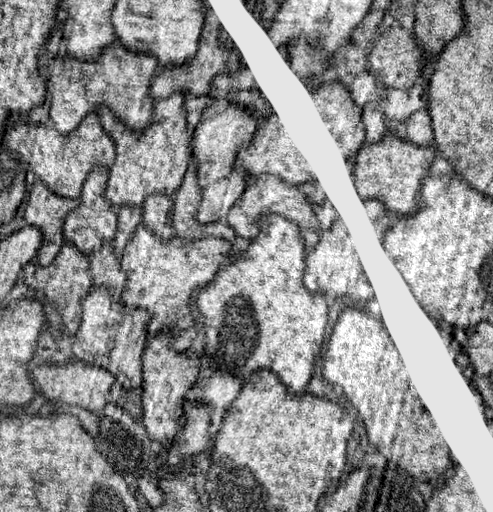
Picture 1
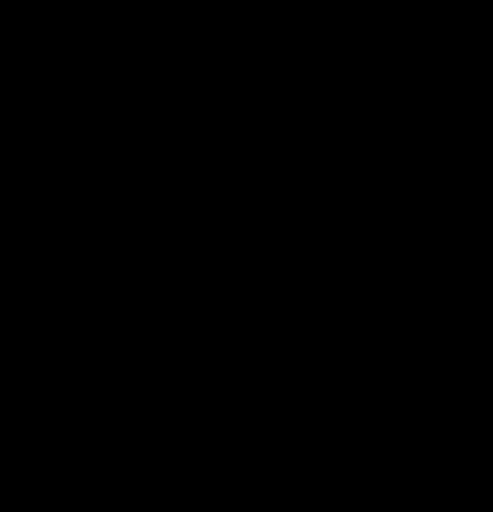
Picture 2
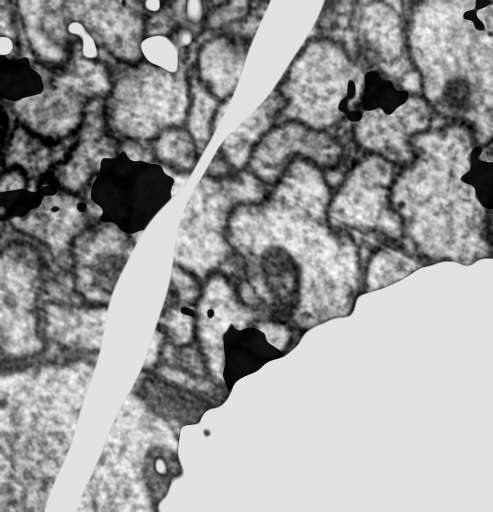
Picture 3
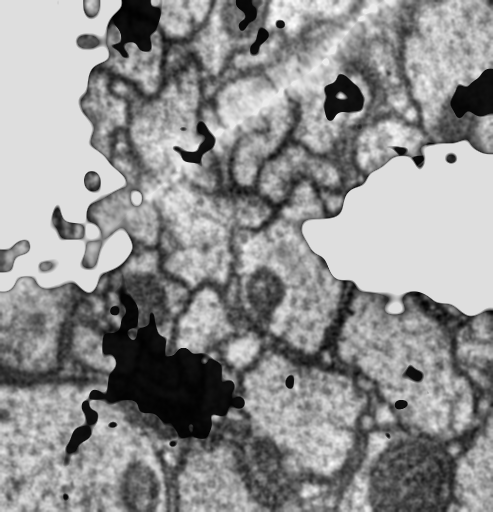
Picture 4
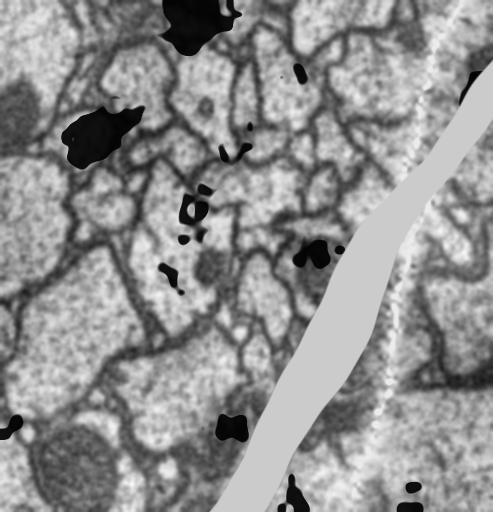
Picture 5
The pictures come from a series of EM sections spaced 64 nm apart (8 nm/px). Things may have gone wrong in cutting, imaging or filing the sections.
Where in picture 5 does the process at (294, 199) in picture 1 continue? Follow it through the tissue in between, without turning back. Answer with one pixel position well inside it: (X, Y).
(188, 154)

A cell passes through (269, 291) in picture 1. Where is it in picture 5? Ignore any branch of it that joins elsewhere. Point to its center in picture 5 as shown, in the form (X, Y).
(182, 255)

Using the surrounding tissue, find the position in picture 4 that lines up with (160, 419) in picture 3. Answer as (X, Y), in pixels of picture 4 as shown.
(136, 434)

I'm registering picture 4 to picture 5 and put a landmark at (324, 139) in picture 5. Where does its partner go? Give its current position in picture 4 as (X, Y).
(129, 171)

